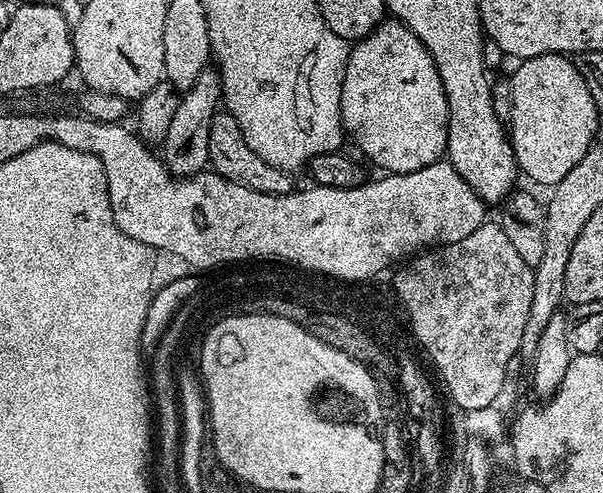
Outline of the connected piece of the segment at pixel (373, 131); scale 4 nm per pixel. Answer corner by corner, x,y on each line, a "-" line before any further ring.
396,19
382,20
377,28
372,29
362,41
356,42
350,48
347,67
343,75
343,87
341,88
341,124
346,134
353,133
353,141
381,168
381,171
389,173
410,173
419,171
423,167
433,165
436,161
446,156
449,148
449,108
447,107
447,95
443,91
443,83
439,79
439,71
423,43
419,43
417,36
410,31
401,21

